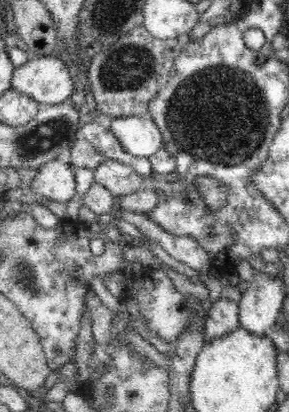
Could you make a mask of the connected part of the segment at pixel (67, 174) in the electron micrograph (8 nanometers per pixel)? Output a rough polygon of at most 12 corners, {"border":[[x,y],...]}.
{"border":[[52,160],[39,167],[31,190],[50,201],[77,194],[74,166]]}

